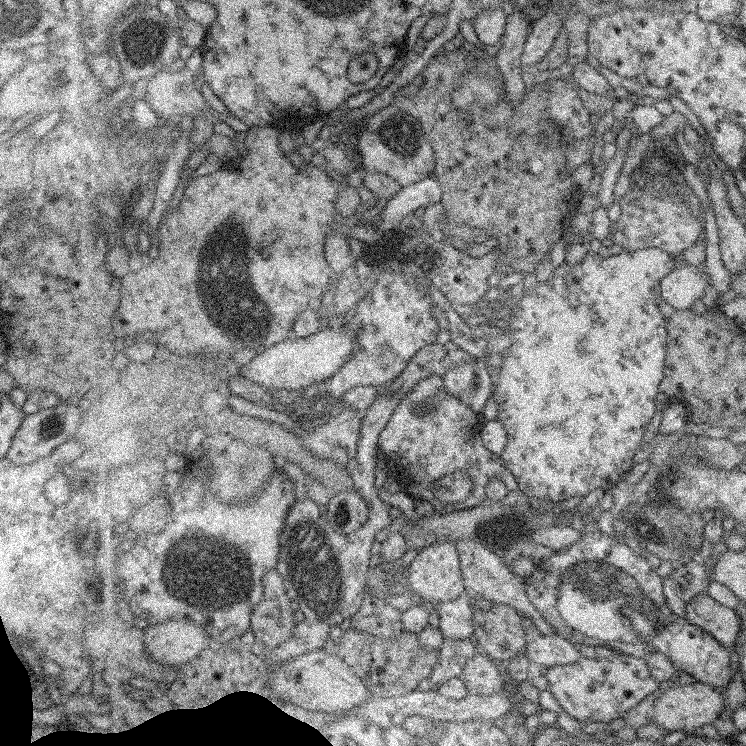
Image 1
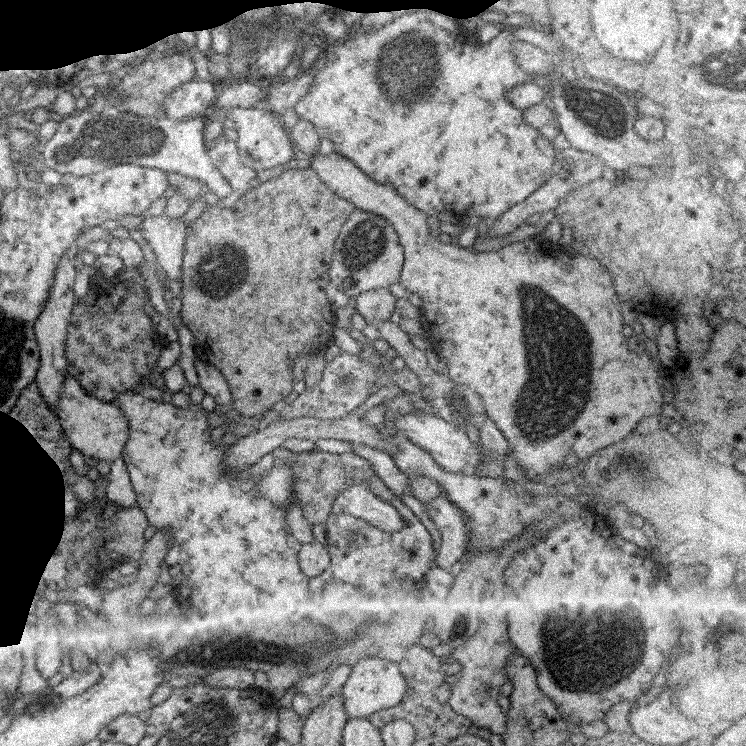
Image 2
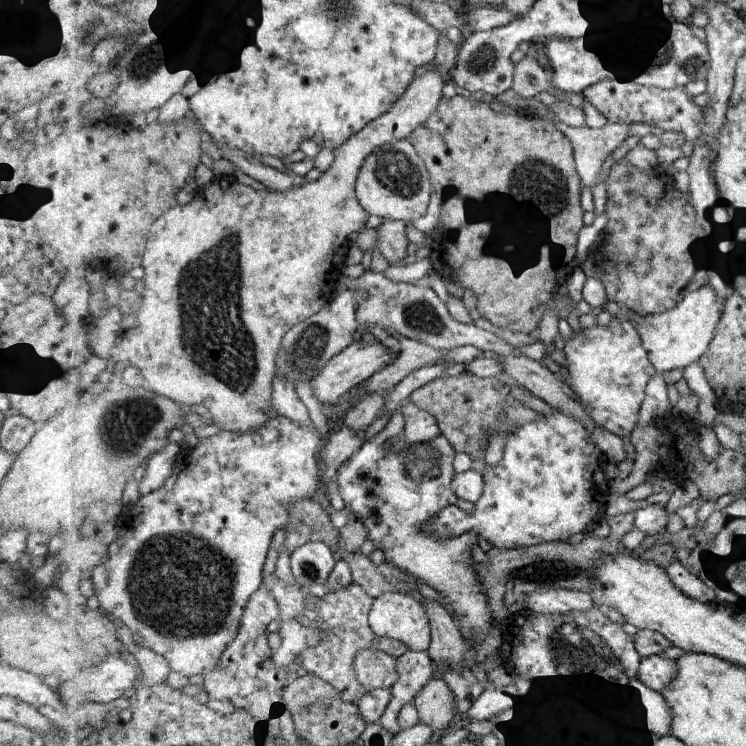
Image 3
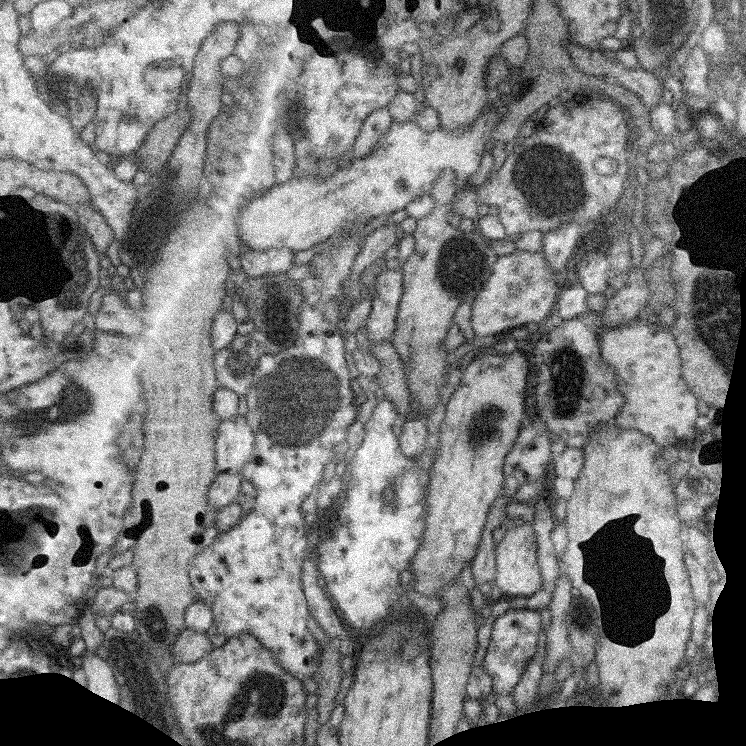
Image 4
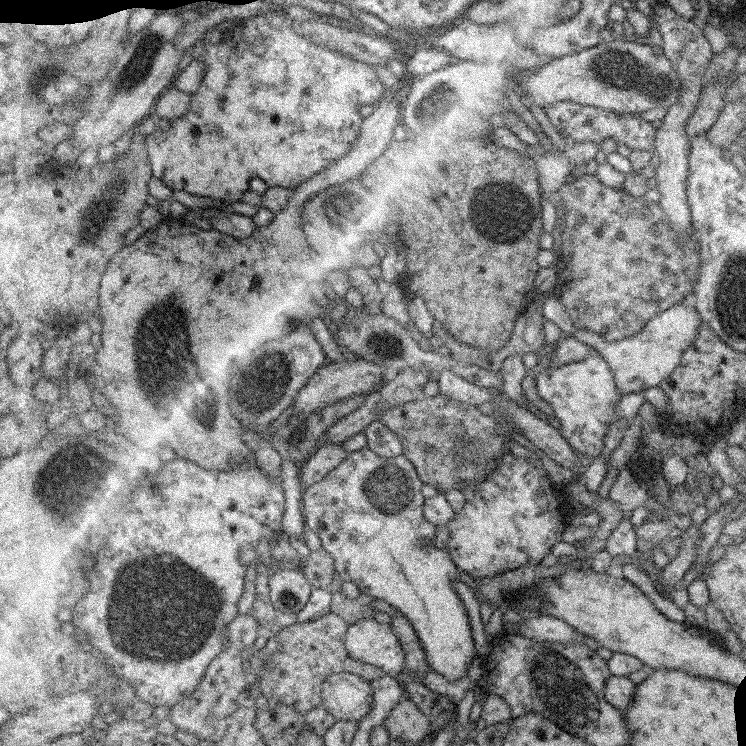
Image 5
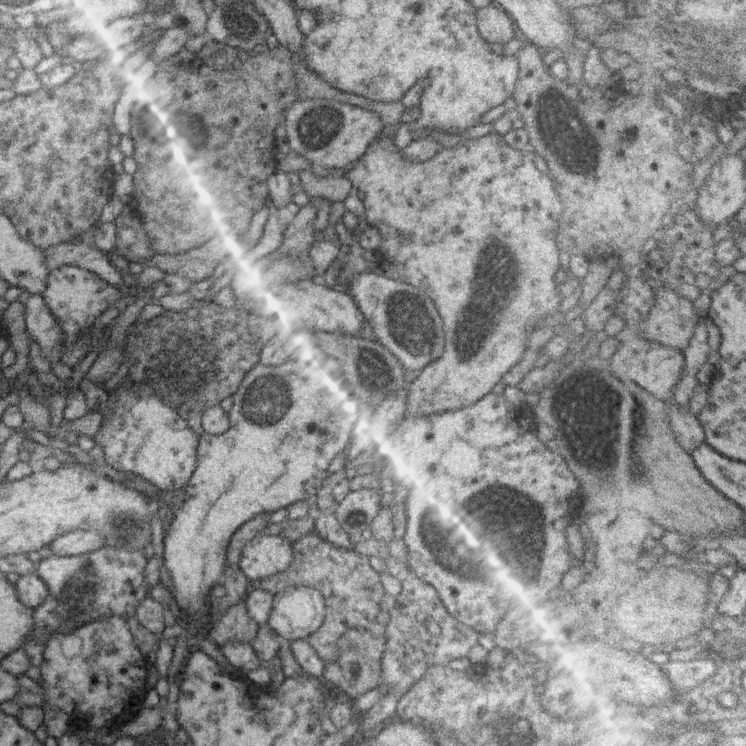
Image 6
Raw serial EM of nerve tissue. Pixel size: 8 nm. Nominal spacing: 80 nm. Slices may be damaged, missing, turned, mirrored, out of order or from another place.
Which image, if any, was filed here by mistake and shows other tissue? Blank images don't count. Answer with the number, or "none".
4

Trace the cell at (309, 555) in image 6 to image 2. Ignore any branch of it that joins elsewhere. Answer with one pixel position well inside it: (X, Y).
(434, 724)

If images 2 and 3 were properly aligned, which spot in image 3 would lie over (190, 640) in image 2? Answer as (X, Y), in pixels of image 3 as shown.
(577, 561)

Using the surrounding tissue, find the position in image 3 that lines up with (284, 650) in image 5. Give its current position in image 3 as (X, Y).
(314, 622)

